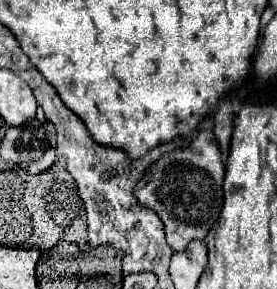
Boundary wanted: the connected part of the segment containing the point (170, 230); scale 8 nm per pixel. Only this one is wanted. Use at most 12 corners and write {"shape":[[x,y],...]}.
{"shape":[[212,130],[154,162],[134,188],[182,252],[222,208]]}

